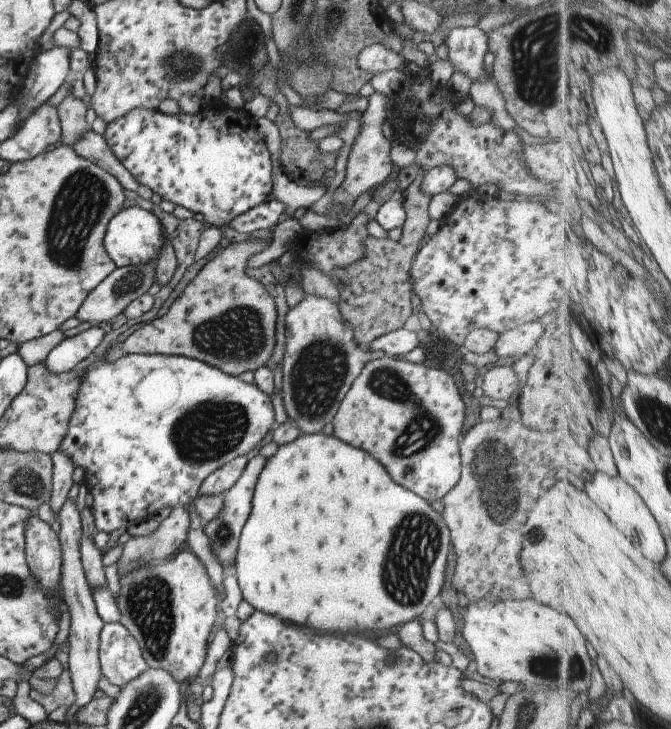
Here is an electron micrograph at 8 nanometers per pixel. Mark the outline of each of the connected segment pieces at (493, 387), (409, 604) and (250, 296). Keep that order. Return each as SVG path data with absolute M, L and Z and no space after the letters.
M512 366L494 367L484 374L484 400L509 400L518 388L518 376Z
M322 432L300 434L293 442L280 445L278 452L268 459L260 473L251 511L241 530L233 573L238 580L243 600L249 602L255 611L268 613L285 623L308 627L318 633L370 634L412 622L428 608L428 604L438 596L444 584L450 541L450 531L443 521L442 514L432 510L432 506L428 506L428 502L416 496L414 492L398 486L386 474L382 464L374 460L370 454L362 450L354 450L352 446L344 444L344 441L334 436L323 435Z
M258 237L233 242L226 247L219 246L215 250L214 258L209 260L190 281L182 295L170 306L167 314L144 324L121 344L116 342L115 346L107 350L104 360L115 361L130 353L187 356L201 360L233 377L244 374L246 370L256 372L259 368L266 367L276 346L277 304L264 285L248 275L246 270L248 259L266 250L272 239L272 237Z

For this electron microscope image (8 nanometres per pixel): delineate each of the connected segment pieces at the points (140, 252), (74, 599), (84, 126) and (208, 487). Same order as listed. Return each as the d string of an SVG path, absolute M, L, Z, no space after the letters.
M140 207L124 208L116 213L108 223L105 237L105 249L118 267L146 264L154 261L164 246L163 225L158 217L149 210Z
M68 498L59 510L57 520L61 526L57 535L62 553L59 588L61 589L63 603L66 604L66 608L68 608L70 613L69 634L66 640L69 646L69 671L72 686L77 695L74 708L80 708L86 706L92 698L99 695L96 685L100 676L103 675L99 659L99 642L101 630L105 624L96 611L96 603L94 603L92 598L91 588L87 583L83 564L81 563L81 538L83 535L80 514L76 510L76 501L70 501Z
M71 91L57 106L62 129L62 144L70 148L86 131L92 131L85 120L87 109L84 101L75 98Z
M240 455L234 460L228 461L224 466L217 468L210 476L207 476L200 487L200 494L202 495L220 495L229 491L236 481L242 476L244 469L248 462L248 456Z

